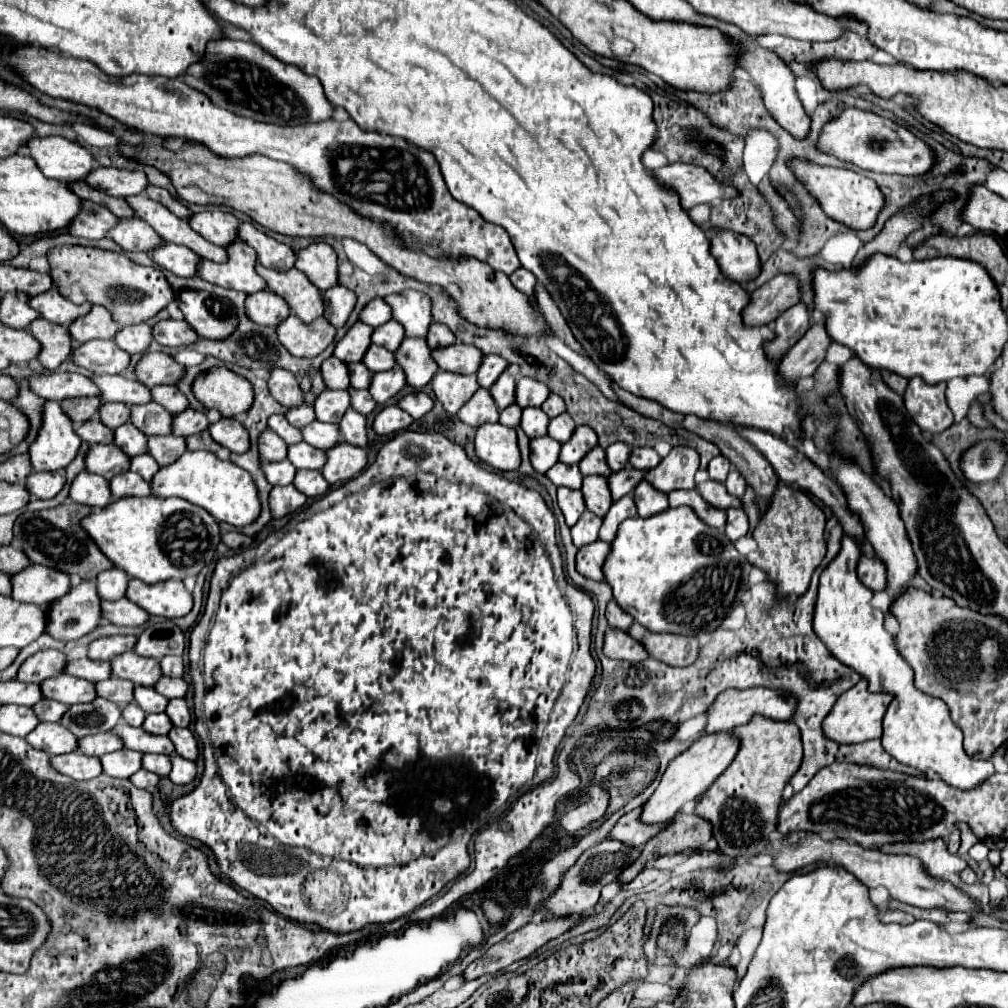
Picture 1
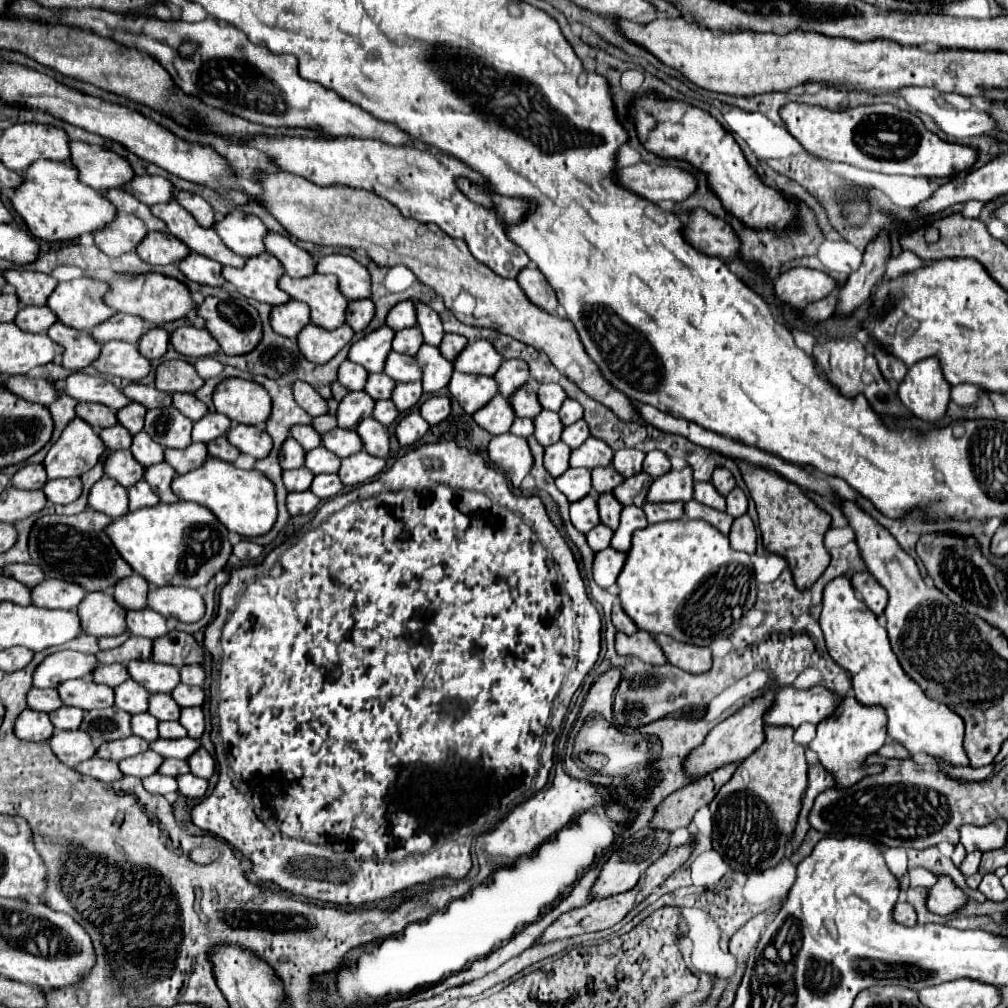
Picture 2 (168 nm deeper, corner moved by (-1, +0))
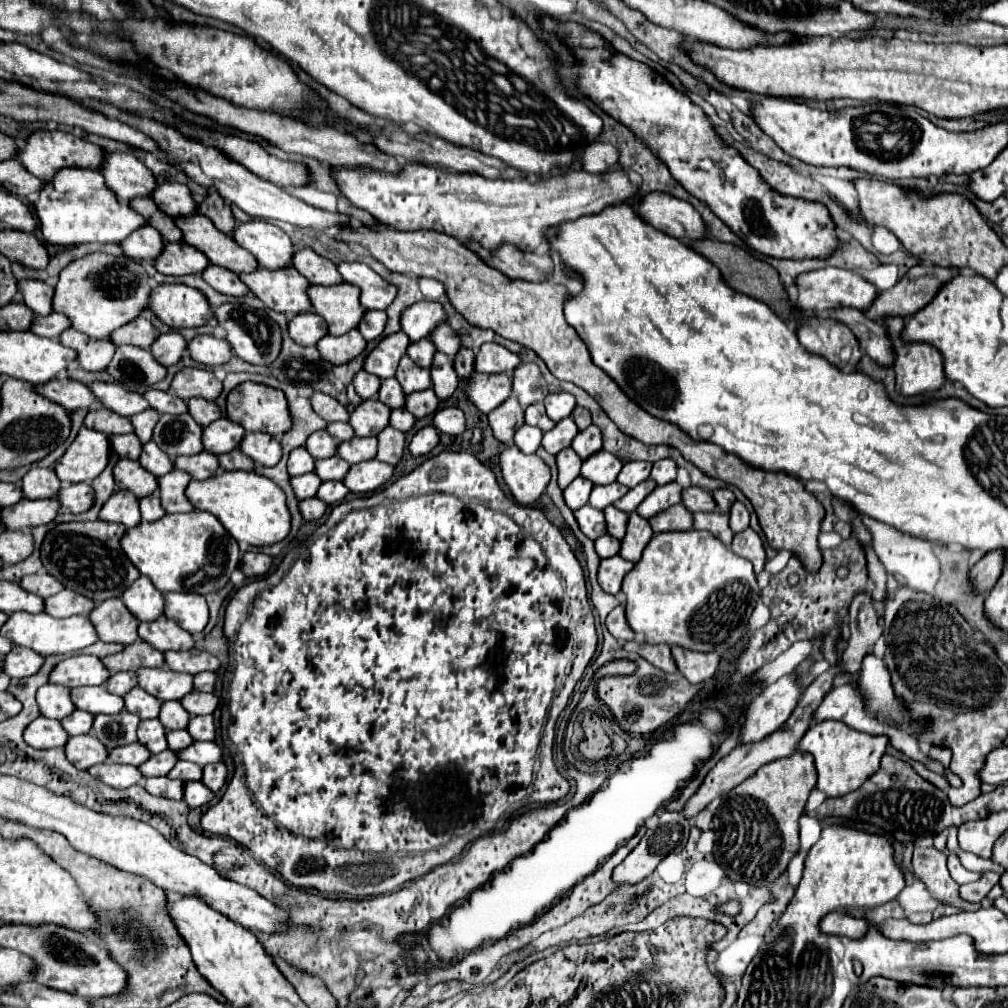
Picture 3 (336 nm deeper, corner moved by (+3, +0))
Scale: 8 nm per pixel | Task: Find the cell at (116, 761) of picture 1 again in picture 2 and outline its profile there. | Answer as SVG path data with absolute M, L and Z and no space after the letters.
M145 751L143 755L135 755L131 759L119 761L119 769L123 771L123 775L133 775L133 777L143 779L143 777L153 775L159 769L161 761L163 761L161 755L157 755L153 751Z

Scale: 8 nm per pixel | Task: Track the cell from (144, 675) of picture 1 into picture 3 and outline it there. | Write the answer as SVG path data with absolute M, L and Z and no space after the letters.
M167 667L139 669L139 687L157 697L159 701L179 701L193 691L193 675L175 673Z

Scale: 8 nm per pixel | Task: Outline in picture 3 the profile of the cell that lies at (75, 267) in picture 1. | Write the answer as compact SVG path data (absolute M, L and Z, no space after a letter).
M163 283L153 289L151 297L149 309L171 329L201 327L215 317L215 309L195 287Z

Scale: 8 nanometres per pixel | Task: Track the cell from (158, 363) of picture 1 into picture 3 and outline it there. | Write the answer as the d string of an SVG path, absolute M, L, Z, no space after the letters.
M185 367L175 375L171 389L185 401L191 397L203 397L215 401L223 391L223 383L207 369Z

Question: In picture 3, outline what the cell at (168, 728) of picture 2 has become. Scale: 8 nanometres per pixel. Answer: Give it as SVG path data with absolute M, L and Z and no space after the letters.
M169 731L167 733L167 741L169 741L169 749L171 751L183 751L187 745L193 743L191 735L187 731Z

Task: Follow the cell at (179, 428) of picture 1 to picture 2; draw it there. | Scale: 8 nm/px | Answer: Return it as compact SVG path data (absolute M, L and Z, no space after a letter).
M207 413L203 419L193 423L193 433L191 439L197 443L209 443L221 435L225 435L231 427L231 419L227 419L221 413Z

